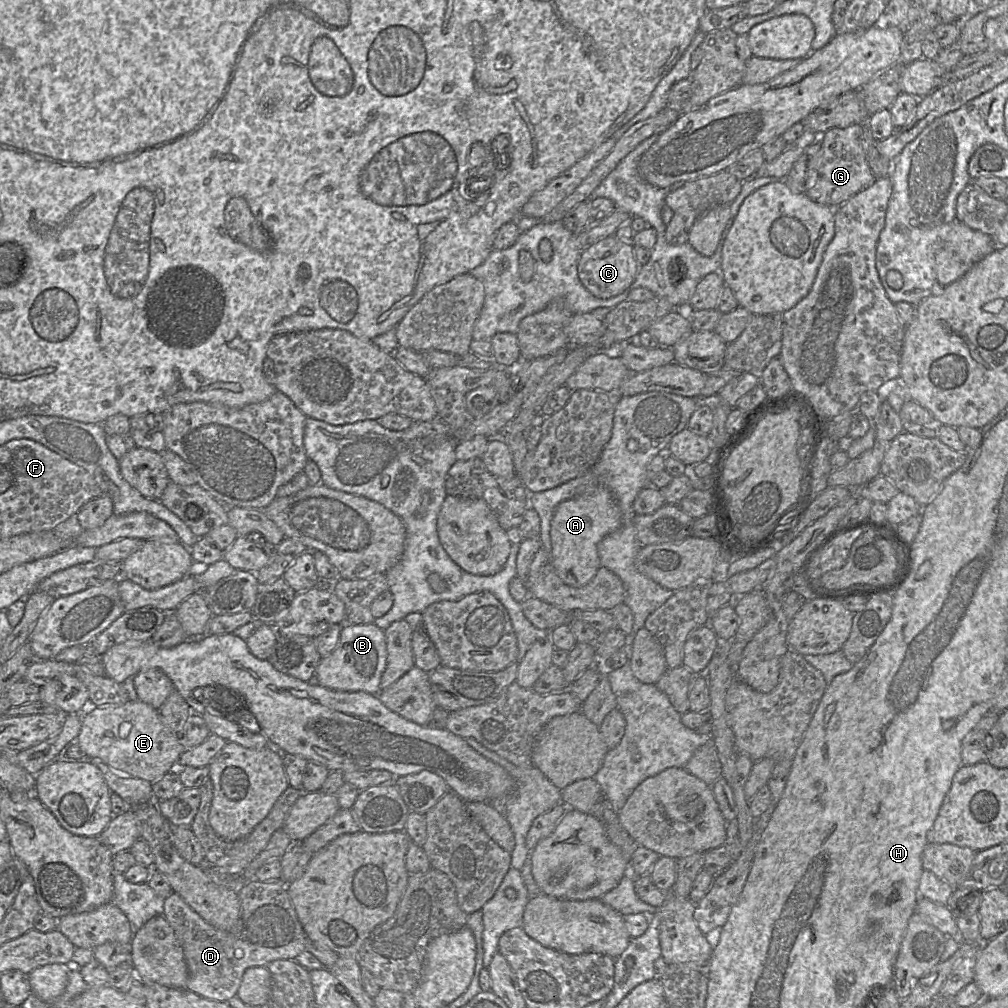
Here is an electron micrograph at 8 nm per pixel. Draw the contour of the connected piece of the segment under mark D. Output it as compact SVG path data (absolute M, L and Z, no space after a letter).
M248 879L237 887L240 900L240 917L230 931L219 930L201 918L177 893L171 892L165 899L162 915L174 930L183 950L188 968L186 989L207 999L227 1002L236 995L246 969L266 966L274 960L294 960L305 951L307 936L297 918L288 895L286 884L281 880L258 881Z

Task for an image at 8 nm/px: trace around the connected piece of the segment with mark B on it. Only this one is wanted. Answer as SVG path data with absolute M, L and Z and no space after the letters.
M375 623L344 624L336 648L327 656L321 657L314 676L317 684L340 691L364 691L378 694L380 681L387 664L386 637L384 630Z

